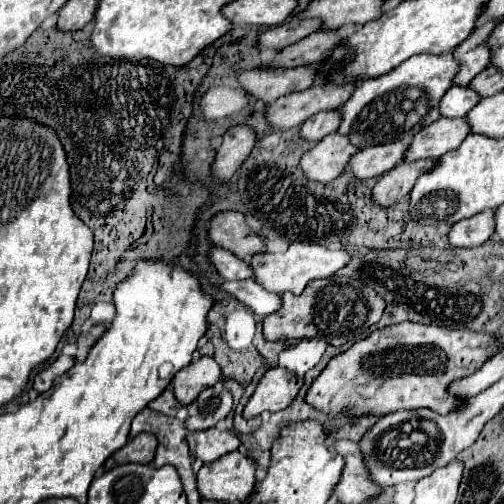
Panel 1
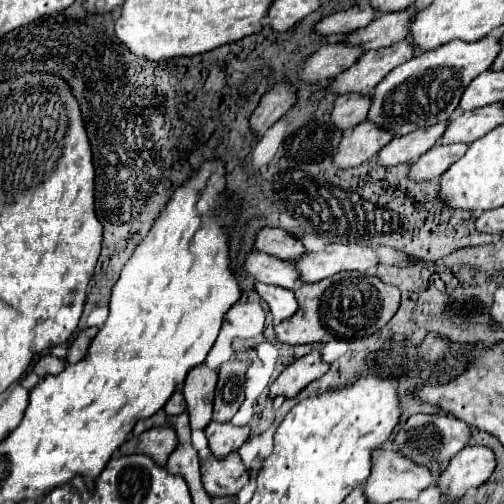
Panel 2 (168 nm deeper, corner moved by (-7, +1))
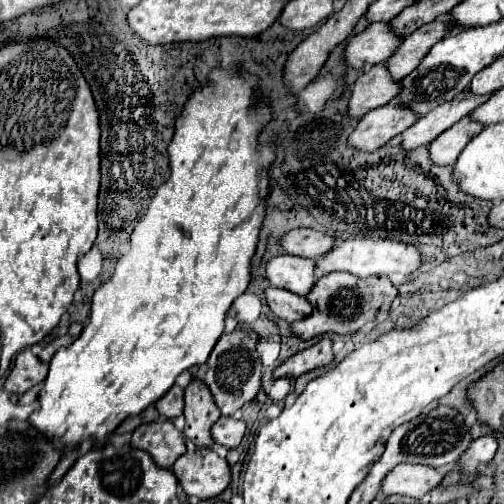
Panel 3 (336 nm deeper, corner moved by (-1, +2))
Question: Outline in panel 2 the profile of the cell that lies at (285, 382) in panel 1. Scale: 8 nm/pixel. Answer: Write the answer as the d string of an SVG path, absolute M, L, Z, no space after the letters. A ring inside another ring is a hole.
M309 352L307 356L295 360L293 364L289 364L279 376L277 380L271 384L269 390L269 398L277 398L277 396L285 396L285 398L295 398L309 382L321 378L327 372L329 364L325 364L319 358L319 352Z

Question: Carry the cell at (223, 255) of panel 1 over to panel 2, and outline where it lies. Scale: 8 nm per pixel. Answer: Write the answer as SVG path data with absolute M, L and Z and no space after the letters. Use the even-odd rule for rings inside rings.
M253 250L245 256L243 270L259 282L275 284L275 286L283 286L283 288L293 288L299 282L299 276L291 262L283 262L275 256L269 256L259 250Z

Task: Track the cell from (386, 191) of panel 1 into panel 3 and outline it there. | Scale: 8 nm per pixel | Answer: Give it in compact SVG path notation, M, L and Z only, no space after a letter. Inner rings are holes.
M463 117L459 123L449 127L445 133L441 133L431 143L431 159L437 165L451 165L457 161L459 153L465 149L465 145L483 129L485 125L479 121L473 121L471 117Z

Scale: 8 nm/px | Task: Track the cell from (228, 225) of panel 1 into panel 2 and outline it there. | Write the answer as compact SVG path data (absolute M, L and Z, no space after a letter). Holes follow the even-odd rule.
M265 226L257 232L253 248L267 252L281 260L295 260L305 252L301 240L293 238L289 232L285 232L281 228L269 228L269 226Z

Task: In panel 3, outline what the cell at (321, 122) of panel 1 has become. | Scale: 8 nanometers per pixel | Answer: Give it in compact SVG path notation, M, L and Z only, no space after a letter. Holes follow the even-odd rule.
M383 63L373 65L367 73L363 73L355 81L347 113L355 119L361 119L369 111L393 101L399 93L401 93L401 81L393 79Z

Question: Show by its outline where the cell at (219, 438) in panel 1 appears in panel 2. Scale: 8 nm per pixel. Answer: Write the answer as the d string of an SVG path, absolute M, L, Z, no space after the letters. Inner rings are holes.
M211 422L205 428L205 436L209 440L209 448L211 448L213 456L223 458L243 446L243 442L249 438L249 428L247 426L237 428L229 422L225 422L225 424Z

